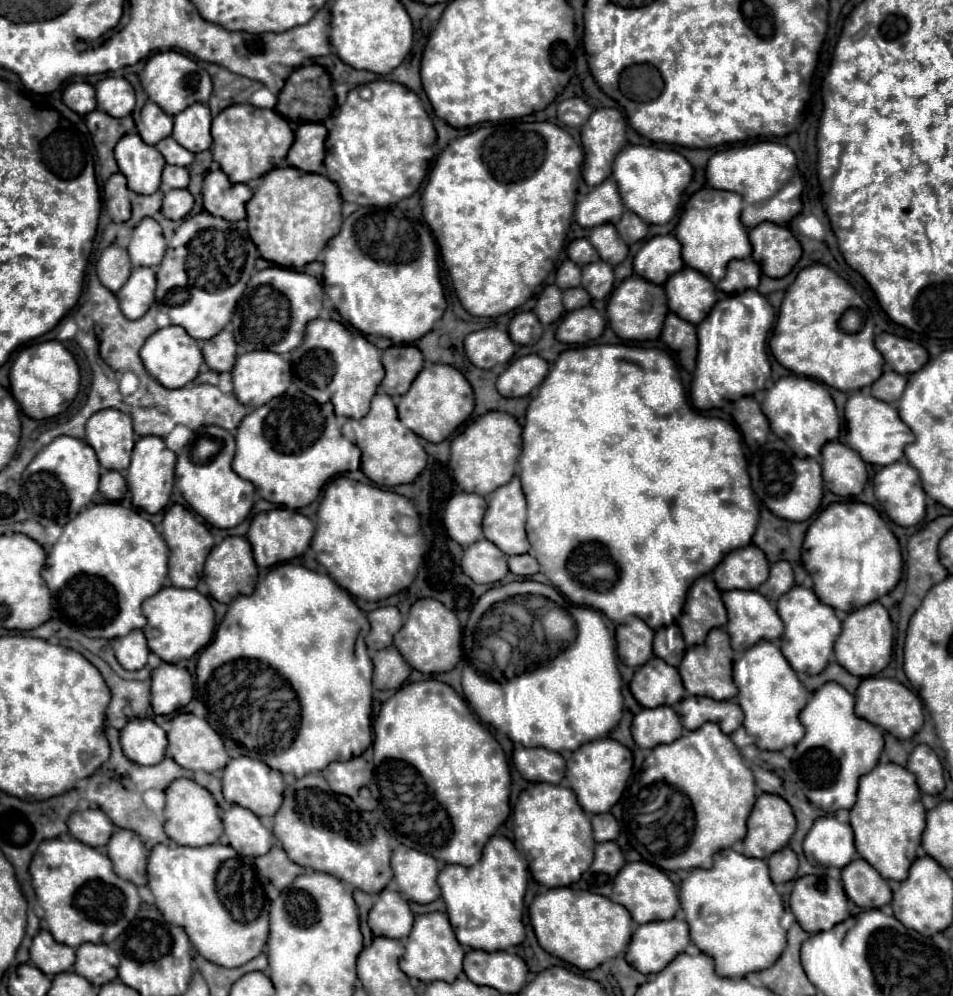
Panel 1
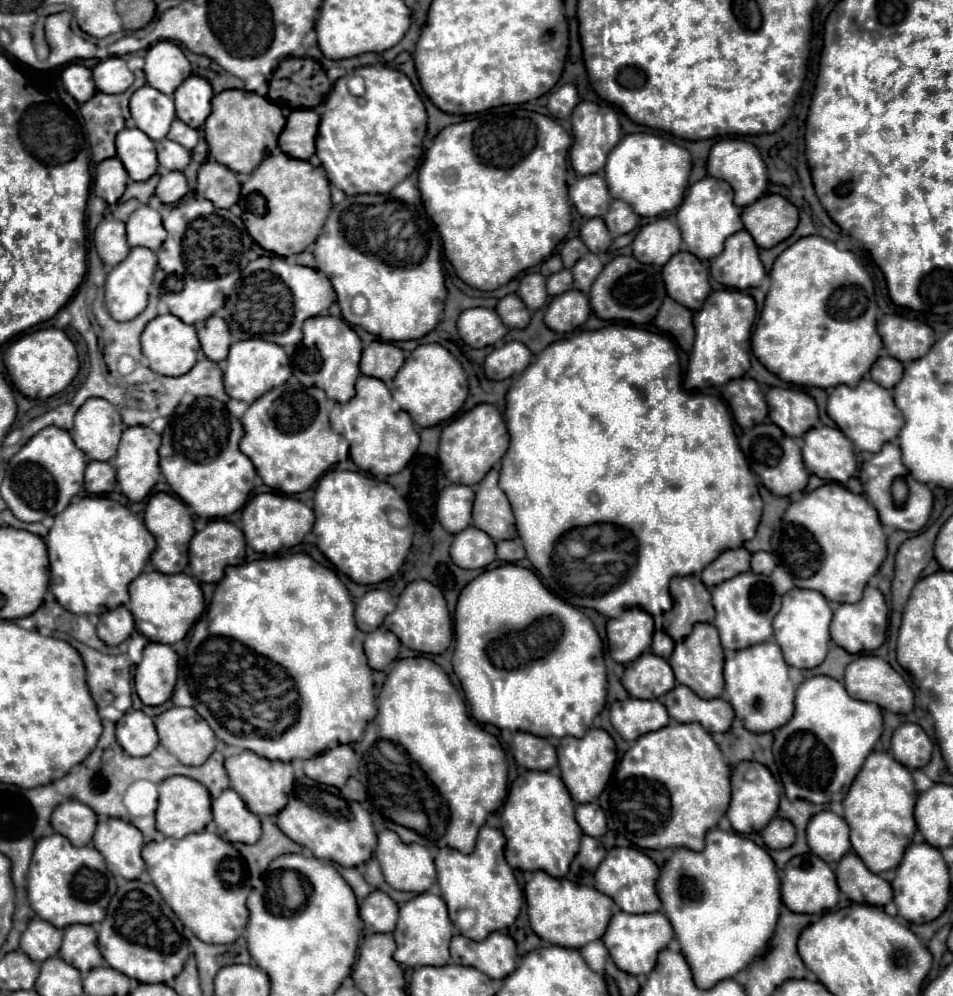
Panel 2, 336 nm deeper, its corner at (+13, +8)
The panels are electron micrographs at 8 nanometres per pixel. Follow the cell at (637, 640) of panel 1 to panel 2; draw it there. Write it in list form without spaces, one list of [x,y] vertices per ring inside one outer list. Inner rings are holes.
[[[630,607],[620,617],[608,619],[606,633],[610,657],[616,663],[630,663],[650,649],[654,621],[640,607]]]

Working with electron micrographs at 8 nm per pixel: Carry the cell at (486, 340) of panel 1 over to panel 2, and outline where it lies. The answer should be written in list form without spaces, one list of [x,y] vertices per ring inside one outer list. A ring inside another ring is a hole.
[[[466,309],[458,317],[458,333],[470,347],[488,347],[506,335],[508,327],[498,319],[494,309]]]

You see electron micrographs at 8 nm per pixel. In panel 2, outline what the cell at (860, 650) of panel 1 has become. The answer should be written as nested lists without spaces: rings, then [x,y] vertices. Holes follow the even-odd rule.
[[[866,587],[862,601],[854,605],[848,605],[848,603],[840,605],[840,609],[834,613],[834,619],[830,623],[830,635],[832,635],[832,641],[842,649],[846,649],[848,653],[874,651],[886,639],[886,625],[888,625],[888,607],[886,607],[884,595],[874,587]]]

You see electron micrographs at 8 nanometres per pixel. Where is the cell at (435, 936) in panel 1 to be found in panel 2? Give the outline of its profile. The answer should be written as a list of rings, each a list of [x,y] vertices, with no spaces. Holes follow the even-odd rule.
[[[420,893],[414,899],[410,899],[408,903],[404,903],[404,907],[400,909],[400,917],[398,917],[398,925],[394,929],[394,939],[396,939],[396,951],[394,951],[394,959],[400,965],[408,965],[408,967],[416,967],[416,965],[446,965],[450,963],[450,951],[448,951],[448,943],[452,937],[452,921],[448,917],[448,909],[442,897],[432,895],[432,893]]]

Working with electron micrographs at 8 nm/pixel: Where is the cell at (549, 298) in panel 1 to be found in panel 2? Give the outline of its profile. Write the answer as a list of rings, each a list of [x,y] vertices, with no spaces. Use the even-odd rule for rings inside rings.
[[[528,273],[528,275],[524,275],[520,279],[518,295],[520,295],[520,299],[526,303],[526,307],[530,311],[540,309],[546,303],[546,299],[548,299],[546,277],[540,275],[540,273]]]

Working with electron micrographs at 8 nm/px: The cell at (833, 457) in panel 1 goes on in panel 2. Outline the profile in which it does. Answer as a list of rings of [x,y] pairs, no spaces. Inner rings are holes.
[[[812,427],[804,435],[802,457],[806,469],[820,479],[846,483],[856,471],[856,457],[850,439],[834,427]]]

